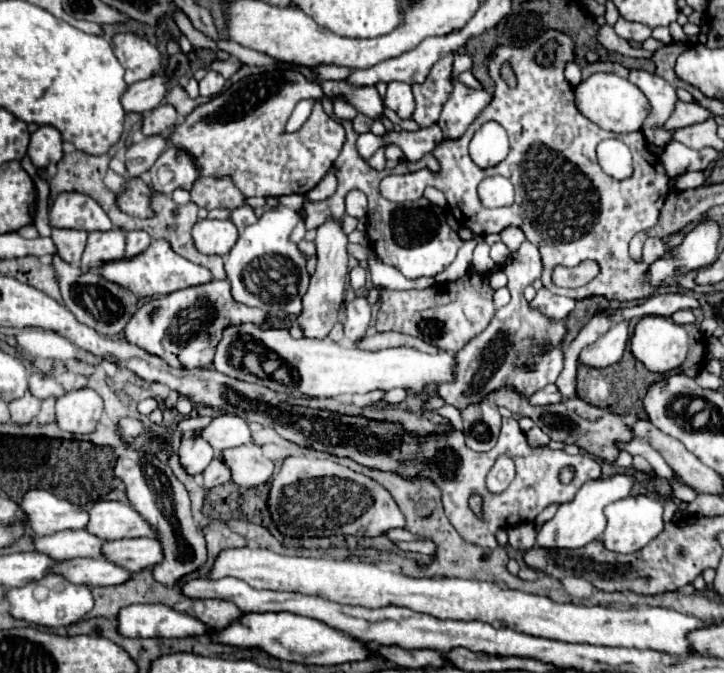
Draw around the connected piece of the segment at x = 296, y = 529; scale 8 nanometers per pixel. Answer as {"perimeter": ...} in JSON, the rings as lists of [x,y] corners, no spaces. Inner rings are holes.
{"perimeter":[[[310,457],[284,459],[270,487],[268,511],[278,531],[288,537],[378,537],[406,523],[396,501],[380,483],[336,461]]]}

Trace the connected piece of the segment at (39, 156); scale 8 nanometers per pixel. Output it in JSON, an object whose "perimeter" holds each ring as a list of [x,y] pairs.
{"perimeter":[[[50,125],[38,127],[32,133],[32,137],[30,137],[28,157],[32,159],[32,163],[38,169],[44,169],[50,163],[58,163],[62,159],[62,137],[60,137],[60,131],[50,127]]]}

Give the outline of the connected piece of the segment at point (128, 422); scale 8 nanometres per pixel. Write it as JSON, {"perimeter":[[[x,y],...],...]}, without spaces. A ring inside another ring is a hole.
{"perimeter":[[[122,419],[120,421],[120,433],[126,441],[134,441],[134,437],[142,435],[142,431],[144,431],[144,425],[136,419]]]}

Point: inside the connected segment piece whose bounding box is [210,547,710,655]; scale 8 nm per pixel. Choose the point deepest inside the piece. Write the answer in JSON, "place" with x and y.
{"place":[347,582]}

